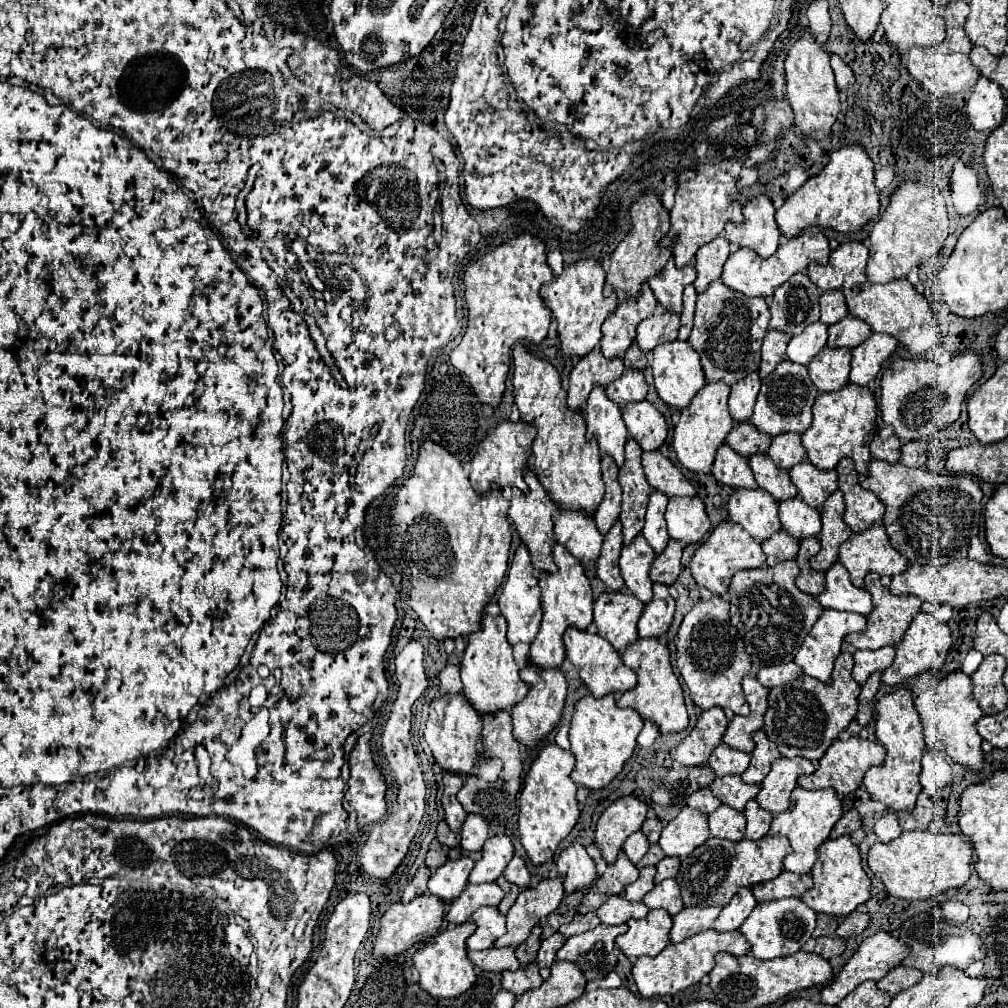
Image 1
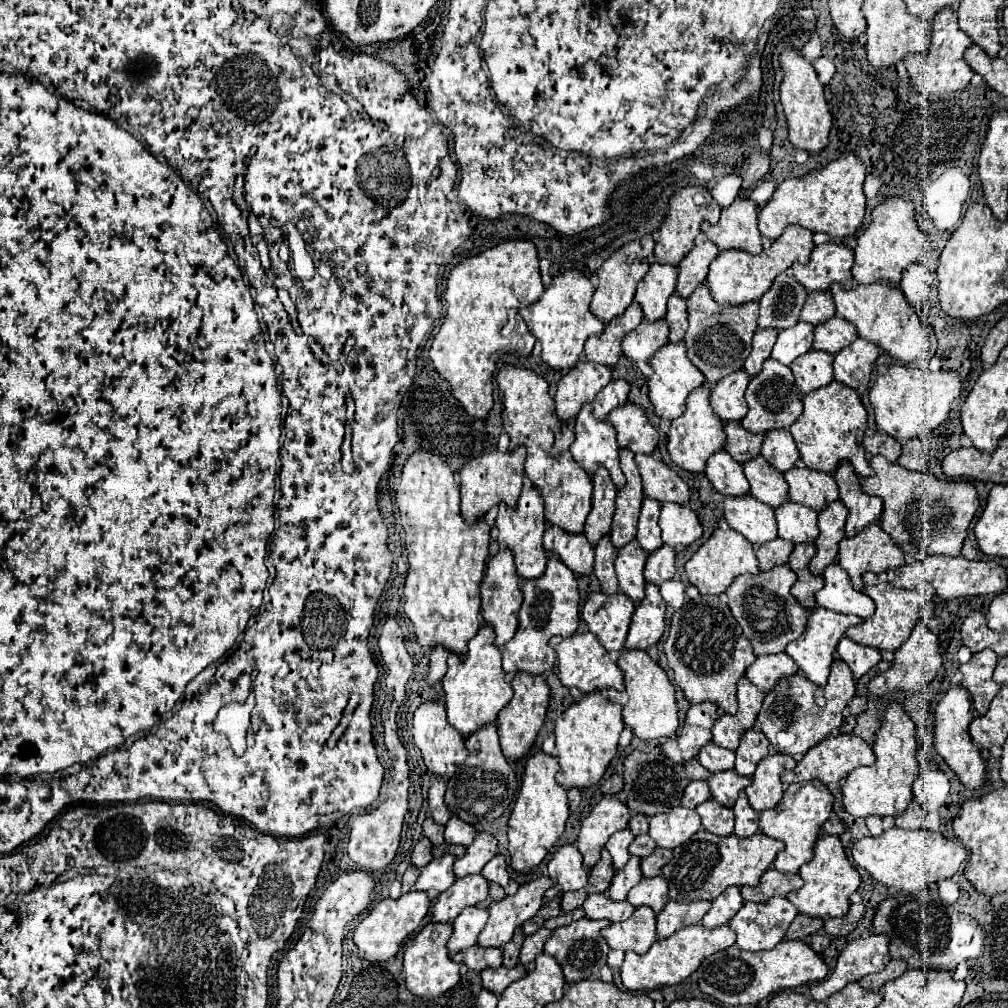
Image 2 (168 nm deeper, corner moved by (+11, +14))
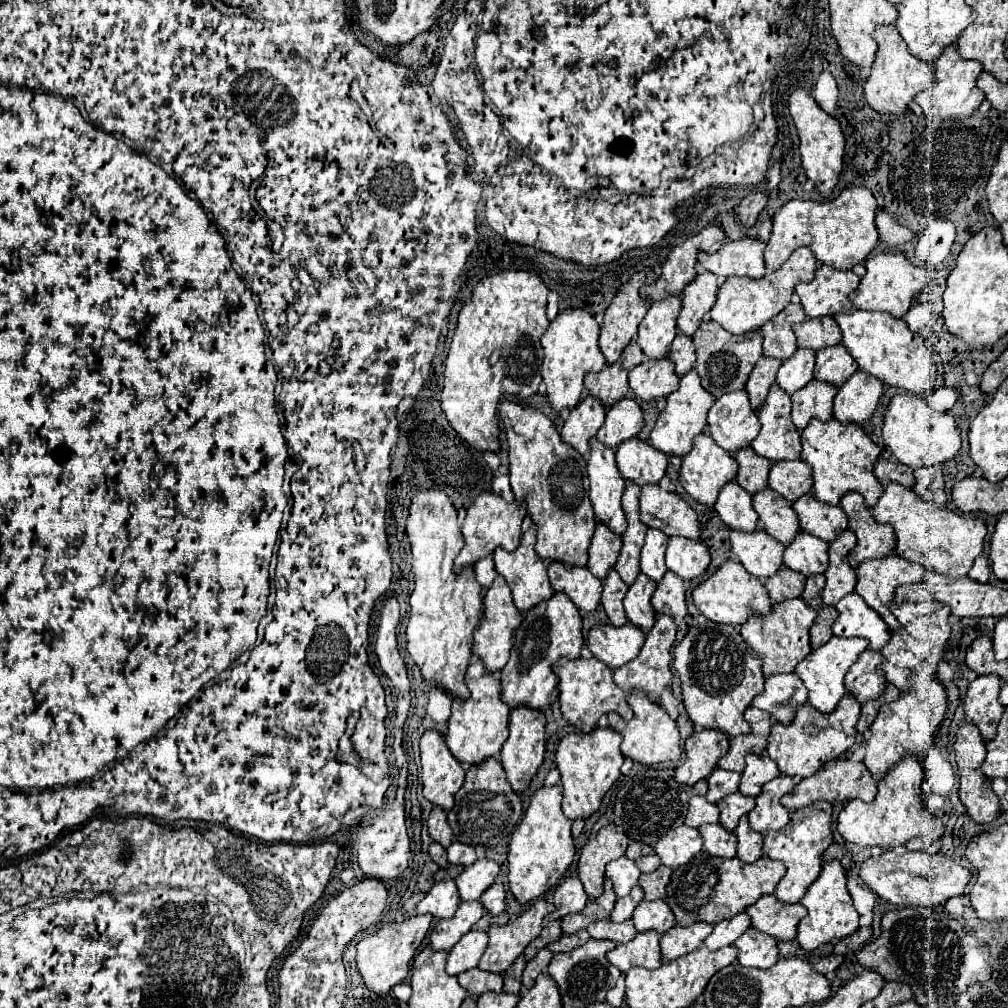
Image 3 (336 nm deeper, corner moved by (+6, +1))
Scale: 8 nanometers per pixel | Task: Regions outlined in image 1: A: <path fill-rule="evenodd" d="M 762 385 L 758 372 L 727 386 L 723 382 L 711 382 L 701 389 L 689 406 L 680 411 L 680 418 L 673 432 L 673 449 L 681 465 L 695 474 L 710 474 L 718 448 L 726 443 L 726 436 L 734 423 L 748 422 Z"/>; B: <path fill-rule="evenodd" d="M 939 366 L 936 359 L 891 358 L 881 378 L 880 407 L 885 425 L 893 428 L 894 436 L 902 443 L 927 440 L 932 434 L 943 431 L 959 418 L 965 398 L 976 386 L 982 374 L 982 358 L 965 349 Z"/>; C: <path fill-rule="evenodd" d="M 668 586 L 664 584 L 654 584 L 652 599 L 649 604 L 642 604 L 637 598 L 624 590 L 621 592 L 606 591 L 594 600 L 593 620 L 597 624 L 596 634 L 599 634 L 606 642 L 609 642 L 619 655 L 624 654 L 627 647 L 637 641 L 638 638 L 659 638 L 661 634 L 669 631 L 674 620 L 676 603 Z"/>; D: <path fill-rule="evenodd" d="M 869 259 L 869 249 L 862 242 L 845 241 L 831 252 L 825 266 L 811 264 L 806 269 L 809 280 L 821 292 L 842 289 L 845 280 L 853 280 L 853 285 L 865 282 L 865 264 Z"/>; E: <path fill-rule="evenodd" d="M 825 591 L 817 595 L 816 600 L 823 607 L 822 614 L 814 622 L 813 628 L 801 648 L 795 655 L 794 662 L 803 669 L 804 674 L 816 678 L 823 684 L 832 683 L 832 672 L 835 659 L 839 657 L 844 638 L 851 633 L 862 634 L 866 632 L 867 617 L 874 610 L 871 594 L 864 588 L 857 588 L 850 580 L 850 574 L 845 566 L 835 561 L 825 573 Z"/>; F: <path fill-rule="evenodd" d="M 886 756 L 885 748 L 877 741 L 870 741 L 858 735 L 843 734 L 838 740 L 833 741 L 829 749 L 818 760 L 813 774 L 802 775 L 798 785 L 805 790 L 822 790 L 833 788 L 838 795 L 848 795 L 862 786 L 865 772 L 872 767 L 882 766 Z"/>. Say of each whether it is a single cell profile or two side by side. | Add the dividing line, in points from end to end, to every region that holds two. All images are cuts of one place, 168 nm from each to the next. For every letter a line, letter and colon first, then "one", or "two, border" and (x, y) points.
A: two, border (730, 387), (727, 409), (733, 423)
B: one
C: two, border (644, 605), (637, 623), (638, 637)
D: one
E: two, border (823, 609), (829, 608), (855, 612), (866, 618)
F: one

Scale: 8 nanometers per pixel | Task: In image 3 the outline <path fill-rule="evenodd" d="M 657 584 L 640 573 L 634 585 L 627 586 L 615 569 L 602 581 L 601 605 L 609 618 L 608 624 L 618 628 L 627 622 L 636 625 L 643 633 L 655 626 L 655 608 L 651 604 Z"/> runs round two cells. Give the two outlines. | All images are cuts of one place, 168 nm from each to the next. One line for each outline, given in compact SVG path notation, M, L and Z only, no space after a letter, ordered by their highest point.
M611 569L606 579L602 581L600 603L609 618L608 624L613 625L615 628L622 627L628 622L623 603L623 598L625 598L628 589L629 586L621 580L615 569Z
M640 573L623 598L628 622L636 625L645 634L655 626L656 611L651 604L651 599L656 588L657 584L654 581Z

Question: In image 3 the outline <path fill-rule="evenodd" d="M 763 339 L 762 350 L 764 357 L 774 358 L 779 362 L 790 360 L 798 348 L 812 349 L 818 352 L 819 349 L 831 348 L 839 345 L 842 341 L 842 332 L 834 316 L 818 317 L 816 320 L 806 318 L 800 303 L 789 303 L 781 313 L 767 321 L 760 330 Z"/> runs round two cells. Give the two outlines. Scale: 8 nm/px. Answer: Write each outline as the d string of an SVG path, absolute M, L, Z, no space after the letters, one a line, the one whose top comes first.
M790 302L781 313L767 321L760 330L764 357L779 362L790 360L798 349L794 326L803 324L805 320L801 304Z
M834 316L818 317L816 320L806 318L805 322L794 326L798 348L819 349L831 348L842 341L842 332Z

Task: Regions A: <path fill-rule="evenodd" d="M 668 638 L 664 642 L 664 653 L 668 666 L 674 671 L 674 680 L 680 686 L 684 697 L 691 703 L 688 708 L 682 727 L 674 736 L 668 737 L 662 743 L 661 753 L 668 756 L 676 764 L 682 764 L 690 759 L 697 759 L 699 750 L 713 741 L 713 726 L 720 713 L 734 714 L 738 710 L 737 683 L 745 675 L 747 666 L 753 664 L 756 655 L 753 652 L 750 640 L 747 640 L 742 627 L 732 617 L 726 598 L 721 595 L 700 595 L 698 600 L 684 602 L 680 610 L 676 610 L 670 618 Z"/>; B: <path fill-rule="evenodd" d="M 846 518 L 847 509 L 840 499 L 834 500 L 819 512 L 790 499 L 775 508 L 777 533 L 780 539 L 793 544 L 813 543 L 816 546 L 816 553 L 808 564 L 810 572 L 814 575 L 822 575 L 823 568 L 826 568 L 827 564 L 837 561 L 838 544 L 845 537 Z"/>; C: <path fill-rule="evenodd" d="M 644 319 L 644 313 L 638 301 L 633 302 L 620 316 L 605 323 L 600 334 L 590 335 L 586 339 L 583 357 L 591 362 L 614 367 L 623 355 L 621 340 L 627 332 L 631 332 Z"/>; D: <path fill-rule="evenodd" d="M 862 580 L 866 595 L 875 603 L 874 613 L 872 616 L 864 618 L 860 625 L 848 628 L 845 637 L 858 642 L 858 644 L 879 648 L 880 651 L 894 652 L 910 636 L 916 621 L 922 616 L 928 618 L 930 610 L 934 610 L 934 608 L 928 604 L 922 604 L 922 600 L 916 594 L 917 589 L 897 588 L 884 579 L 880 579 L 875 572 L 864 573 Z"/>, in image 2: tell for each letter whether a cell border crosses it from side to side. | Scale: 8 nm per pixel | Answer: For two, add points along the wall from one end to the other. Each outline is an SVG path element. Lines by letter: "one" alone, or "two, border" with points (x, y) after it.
A: two, border (691, 704), (699, 701), (711, 701), (720, 712)
B: two, border (818, 512), (816, 519), (818, 533), (813, 543)
C: one
D: one

